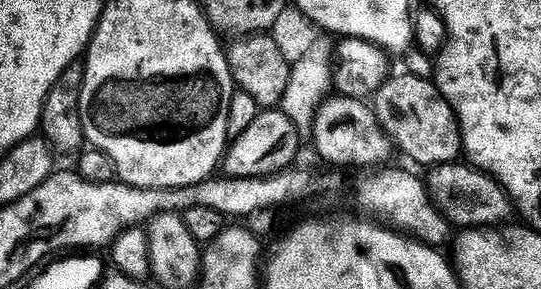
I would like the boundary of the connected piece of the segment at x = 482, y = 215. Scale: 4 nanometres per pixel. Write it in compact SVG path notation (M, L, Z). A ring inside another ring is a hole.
M464 161L442 163L431 168L432 179L427 180L436 207L460 229L496 229L514 215L514 204L497 179Z

